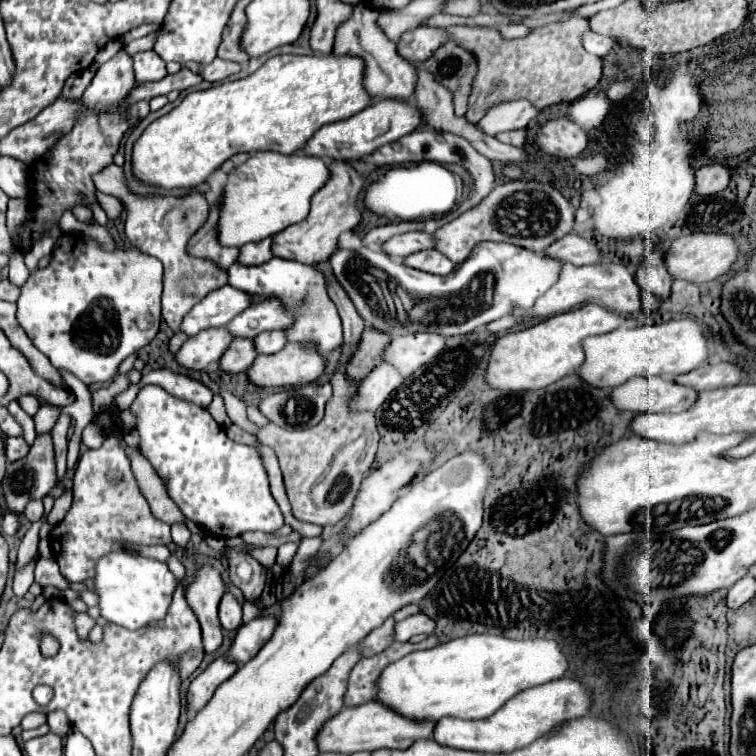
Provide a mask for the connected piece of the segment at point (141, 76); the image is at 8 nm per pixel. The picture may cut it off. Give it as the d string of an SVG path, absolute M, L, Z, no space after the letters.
M153 50L151 52L139 52L139 54L133 56L133 60L135 60L137 84L155 82L155 80L161 80L167 74L165 72L165 62Z

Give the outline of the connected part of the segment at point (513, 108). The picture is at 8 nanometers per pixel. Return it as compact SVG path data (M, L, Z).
M509 100L509 102L501 102L501 104L493 106L493 108L481 118L479 128L481 128L485 134L496 138L499 134L505 134L505 132L525 130L526 138L527 124L529 124L531 118L537 116L537 112L539 112L539 110L537 110L535 106L531 106L529 100Z

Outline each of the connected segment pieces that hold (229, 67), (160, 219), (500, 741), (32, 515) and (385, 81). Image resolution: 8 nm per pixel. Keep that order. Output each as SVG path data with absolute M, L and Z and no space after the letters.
M215 58L211 64L185 64L189 70L193 70L193 72L197 72L197 74L201 74L203 76L203 80L207 80L207 82L221 82L221 80L225 80L227 76L231 76L231 74L237 74L239 70L241 70L241 64L237 64L237 62L227 62L227 60L221 60L221 58Z
M109 164L105 170L97 172L93 176L95 188L103 194L111 194L125 202L127 206L127 222L125 222L125 234L133 246L137 246L141 252L155 256L163 262L163 318L171 326L173 332L179 330L179 324L183 320L183 314L187 314L199 300L205 298L205 294L221 288L227 284L227 272L217 268L209 260L199 260L195 256L189 256L185 246L187 240L205 224L209 214L207 200L193 192L183 198L175 196L149 196L141 198L127 190L123 180L123 168L117 164Z
M571 678L551 680L549 684L527 688L521 696L513 696L505 708L499 708L493 716L483 720L459 720L459 718L441 718L435 724L435 740L445 746L461 750L479 750L479 752L513 752L537 740L541 734L561 726L565 720L585 716L591 706L589 690Z
M29 500L23 514L27 516L29 522L37 522L41 518L41 514L43 514L43 502L41 500Z
M355 4L351 16L337 26L333 54L357 56L365 62L363 88L369 92L369 96L373 100L395 98L395 100L403 100L403 102L413 102L417 70L409 60L405 60L397 54L395 44L381 32L381 28L377 28L377 16L379 16L377 8L369 8L369 4Z

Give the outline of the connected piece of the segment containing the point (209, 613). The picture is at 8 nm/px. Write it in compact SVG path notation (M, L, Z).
M197 565L197 578L187 588L185 598L201 624L205 652L211 654L219 648L219 644L223 640L221 622L217 618L217 606L219 606L221 596L225 594L225 584L221 582L221 574L213 566Z

